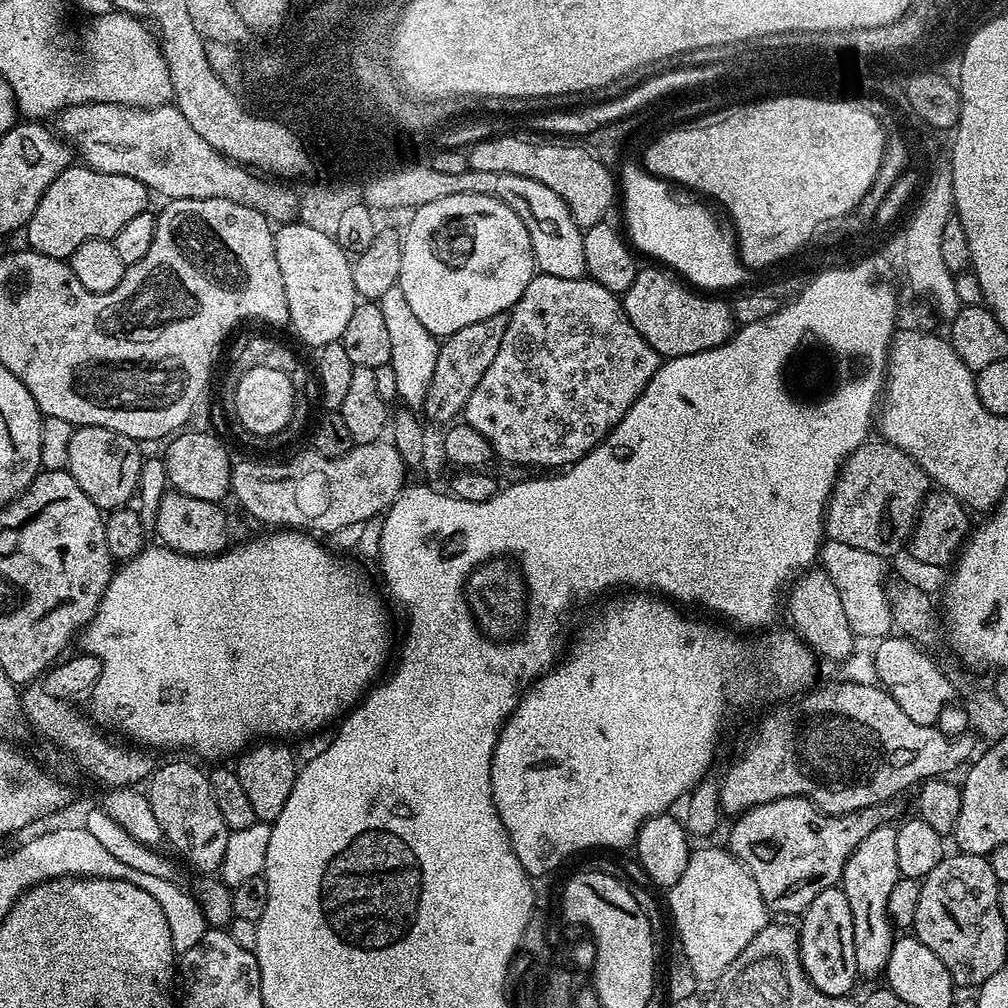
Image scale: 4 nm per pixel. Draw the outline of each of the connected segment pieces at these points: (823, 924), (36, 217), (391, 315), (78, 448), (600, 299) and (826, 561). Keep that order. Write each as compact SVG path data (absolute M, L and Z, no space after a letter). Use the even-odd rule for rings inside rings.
M838 886L822 890L810 906L799 913L800 961L810 982L822 994L848 996L858 983L854 962L854 918L850 914L850 901Z
M70 166L46 186L34 214L27 222L27 247L55 260L67 261L87 240L111 240L130 218L149 207L148 188L126 174L102 174L87 166Z
M399 286L386 290L386 294L382 294L382 298L378 303L382 310L382 318L386 321L386 330L390 334L391 366L394 370L394 378L397 379L399 401L403 401L405 403L403 405L409 409L421 409L429 390L429 384L431 384L434 378L435 360L438 349L437 337L432 336L430 330L426 330L426 326L422 326L422 322L418 322L418 318L414 315L414 310L410 310L410 305L406 302L406 294L402 294Z
M81 424L73 427L72 430L70 458L68 459L66 471L72 475L74 482L78 482L78 486L82 486L86 498L90 498L90 502L97 504L100 509L123 508L137 495L137 484L142 461L140 448L141 445L137 441L130 439L126 434L115 432L106 426L86 426Z
M537 274L526 286L520 301L511 308L498 354L495 355L490 368L482 375L482 380L478 382L474 394L470 394L462 416L467 424L474 426L474 430L478 430L478 434L482 434L486 438L486 442L490 442L493 453L499 459L501 456L506 463L540 468L536 470L560 470L565 466L578 463L595 444L600 444L609 436L613 428L618 426L618 422L622 422L622 418L630 410L630 406L634 406L634 402L646 390L646 386L654 378L661 363L662 358L650 346L650 342L646 342L646 338L642 338L642 334L638 334L638 330L634 330L630 318L626 318L624 305L617 293L606 290L606 286L594 282L591 278L579 280L578 278L554 278Z
M827 539L821 545L818 558L824 571L838 589L853 635L859 639L874 638L873 640L886 636L892 628L892 609L888 602L886 579L884 580L883 557Z

